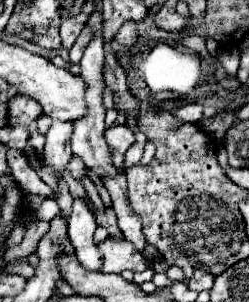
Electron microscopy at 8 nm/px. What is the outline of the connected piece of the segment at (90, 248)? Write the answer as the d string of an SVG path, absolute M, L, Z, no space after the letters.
M83 200L73 202L73 212L69 216L69 240L75 248L75 256L79 264L89 272L101 272L103 268L103 254L93 240L95 234L95 218L89 212Z

